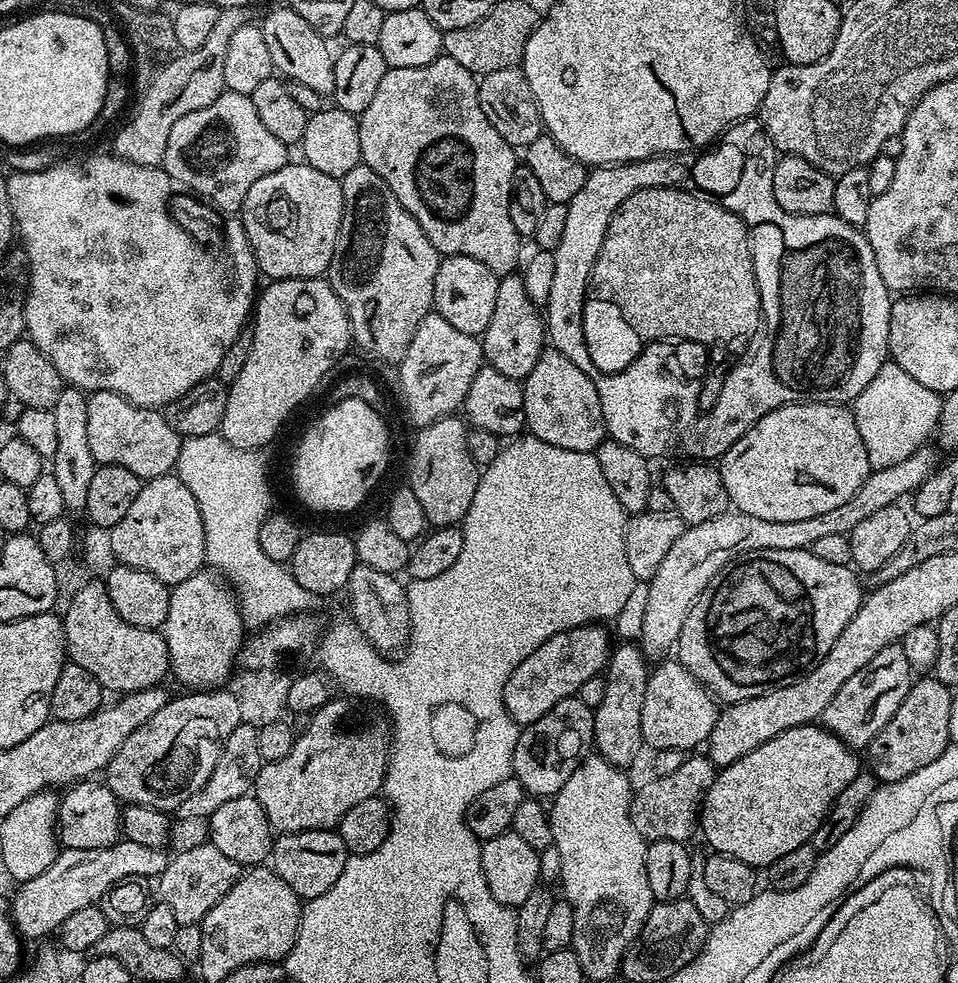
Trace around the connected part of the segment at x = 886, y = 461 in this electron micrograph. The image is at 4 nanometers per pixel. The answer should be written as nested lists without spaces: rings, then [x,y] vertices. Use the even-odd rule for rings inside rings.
[[[886,362],[874,381],[852,404],[855,425],[866,446],[869,467],[873,471],[886,469],[925,447],[940,423],[941,399],[941,393],[926,390],[926,386],[922,386],[922,382],[914,382],[906,370]]]

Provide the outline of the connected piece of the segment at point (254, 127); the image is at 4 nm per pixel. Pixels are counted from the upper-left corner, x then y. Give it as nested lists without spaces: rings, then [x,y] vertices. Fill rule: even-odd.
[[[226,90],[218,99],[210,102],[210,106],[194,110],[194,114],[185,114],[183,118],[178,118],[178,122],[174,122],[174,126],[170,129],[170,138],[166,141],[166,154],[162,167],[173,182],[183,186],[189,193],[208,202],[213,200],[222,211],[236,214],[244,205],[250,186],[254,186],[258,178],[266,178],[266,174],[274,174],[274,170],[289,163],[288,152],[290,152],[289,145],[278,142],[278,138],[274,138],[274,134],[266,130],[262,118],[258,118],[258,110],[254,110],[252,97]]]

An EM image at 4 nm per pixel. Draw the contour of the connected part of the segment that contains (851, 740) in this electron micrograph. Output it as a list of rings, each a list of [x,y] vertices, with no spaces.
[[[895,643],[884,647],[870,662],[866,662],[866,666],[862,666],[862,670],[858,670],[858,674],[849,678],[846,686],[842,686],[834,698],[830,698],[830,706],[826,706],[822,717],[823,727],[849,748],[867,749],[878,730],[882,730],[894,716],[913,682],[914,673],[906,659],[903,645]]]

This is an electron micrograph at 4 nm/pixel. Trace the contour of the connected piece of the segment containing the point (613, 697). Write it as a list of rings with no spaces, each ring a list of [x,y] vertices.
[[[639,643],[620,644],[611,649],[603,673],[606,682],[606,698],[602,706],[594,709],[594,748],[606,762],[617,766],[632,764],[645,747],[642,738],[642,702],[646,699],[646,682],[650,671],[649,661],[640,651]]]

